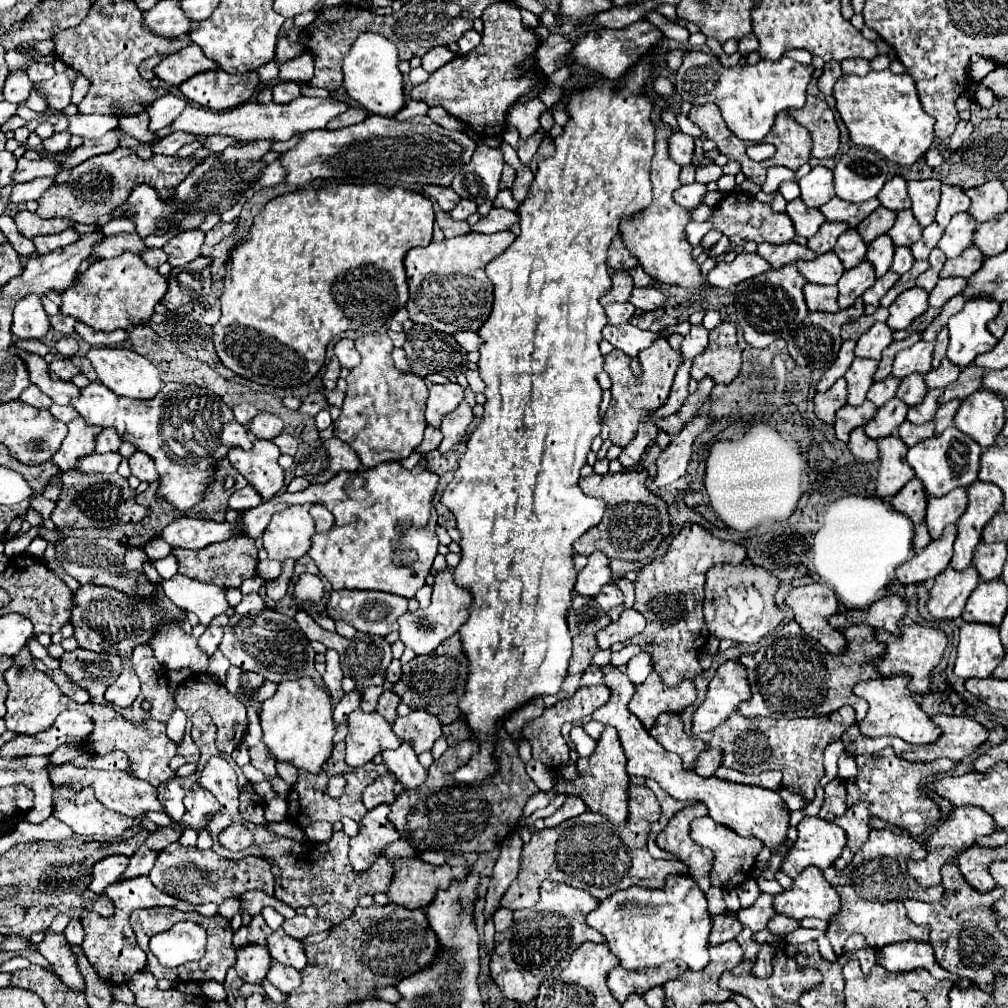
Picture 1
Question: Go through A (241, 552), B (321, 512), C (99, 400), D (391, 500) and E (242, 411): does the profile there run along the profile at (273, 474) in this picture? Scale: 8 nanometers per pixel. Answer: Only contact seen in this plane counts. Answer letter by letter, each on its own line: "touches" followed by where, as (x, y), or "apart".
A: apart
B: apart
C: touches (241, 447)
D: touches (272, 497)
E: apart

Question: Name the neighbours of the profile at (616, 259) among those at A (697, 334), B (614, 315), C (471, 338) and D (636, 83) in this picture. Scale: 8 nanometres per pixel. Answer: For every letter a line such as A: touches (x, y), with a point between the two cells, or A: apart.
A: apart
B: apart
C: apart
D: touches (606, 252)

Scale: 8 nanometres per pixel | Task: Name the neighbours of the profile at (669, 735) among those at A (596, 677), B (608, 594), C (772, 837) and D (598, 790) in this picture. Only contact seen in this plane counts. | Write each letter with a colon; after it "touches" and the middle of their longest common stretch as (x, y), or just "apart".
A: apart
B: apart
C: touches (669, 751)
D: apart

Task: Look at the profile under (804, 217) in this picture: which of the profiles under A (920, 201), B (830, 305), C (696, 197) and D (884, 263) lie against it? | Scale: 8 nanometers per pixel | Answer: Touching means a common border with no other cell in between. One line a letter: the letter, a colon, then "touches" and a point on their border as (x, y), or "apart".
A: apart
B: apart
C: apart
D: apart

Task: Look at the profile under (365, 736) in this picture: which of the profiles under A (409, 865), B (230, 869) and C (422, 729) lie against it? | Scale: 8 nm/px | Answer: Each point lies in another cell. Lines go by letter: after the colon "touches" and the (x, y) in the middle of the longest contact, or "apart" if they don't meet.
A: apart
B: apart
C: touches (394, 733)

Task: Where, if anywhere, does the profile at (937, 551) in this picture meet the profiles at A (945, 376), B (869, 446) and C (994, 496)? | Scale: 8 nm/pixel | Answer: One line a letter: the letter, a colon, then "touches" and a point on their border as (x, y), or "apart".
A: apart
B: apart
C: touches (953, 544)

